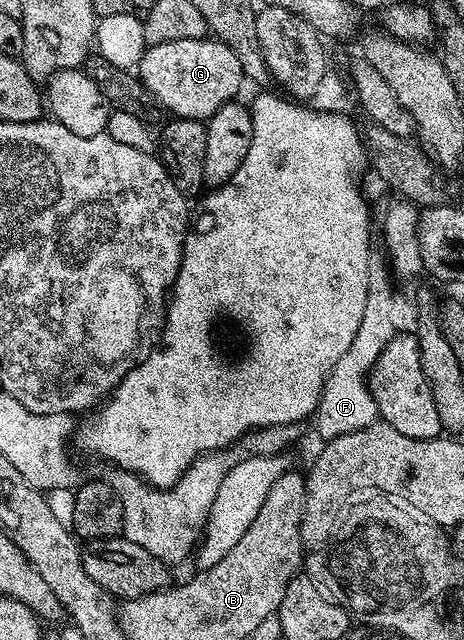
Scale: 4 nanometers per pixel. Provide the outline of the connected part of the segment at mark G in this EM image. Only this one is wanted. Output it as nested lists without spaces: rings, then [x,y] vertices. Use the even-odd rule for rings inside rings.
[[[216,38],[149,44],[139,65],[139,79],[152,99],[154,96],[167,111],[173,112],[169,114],[202,122],[208,121],[219,106],[230,103],[243,83],[239,58]]]

